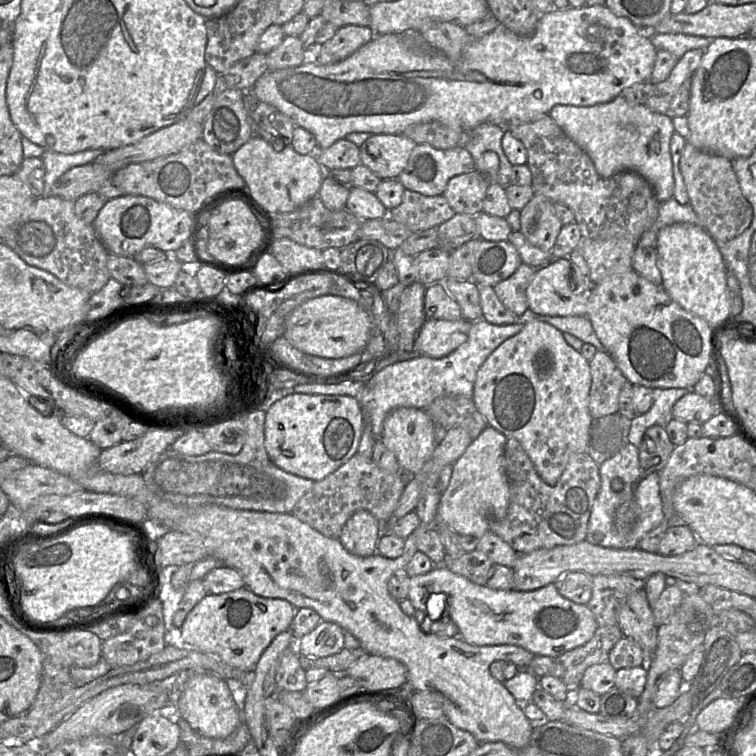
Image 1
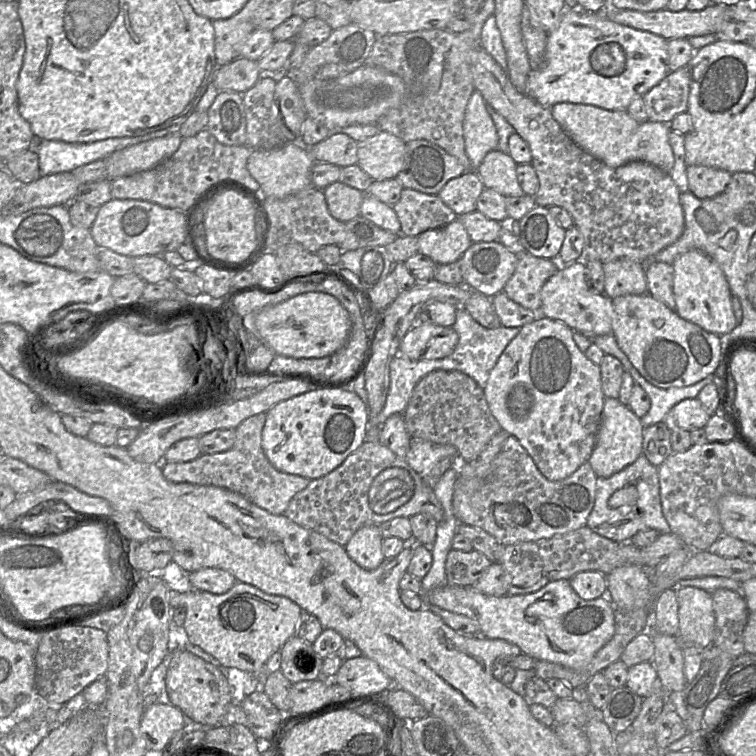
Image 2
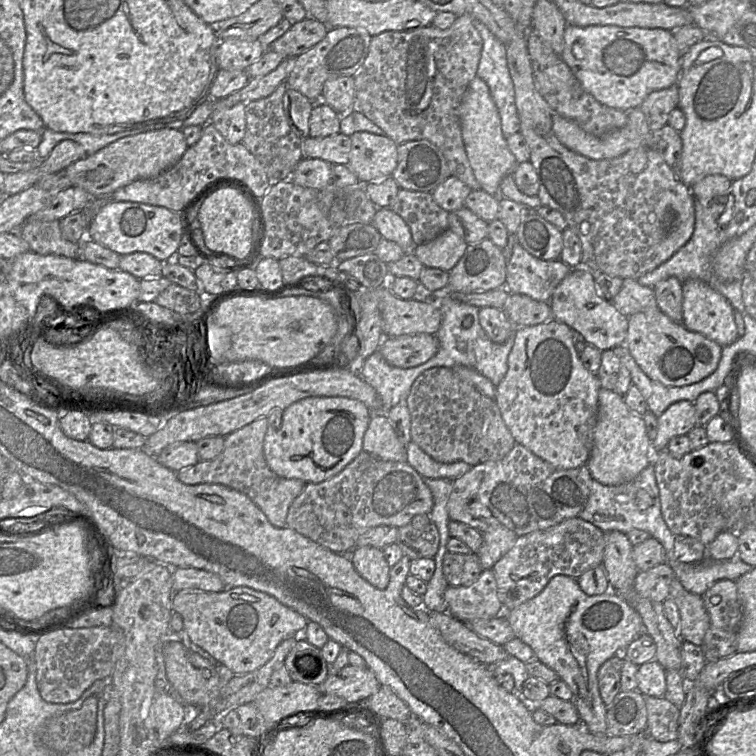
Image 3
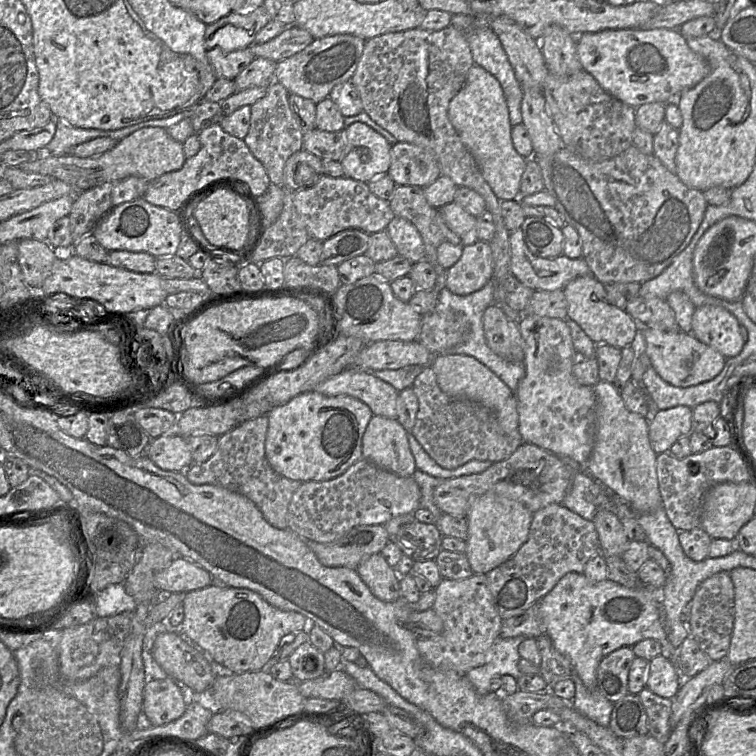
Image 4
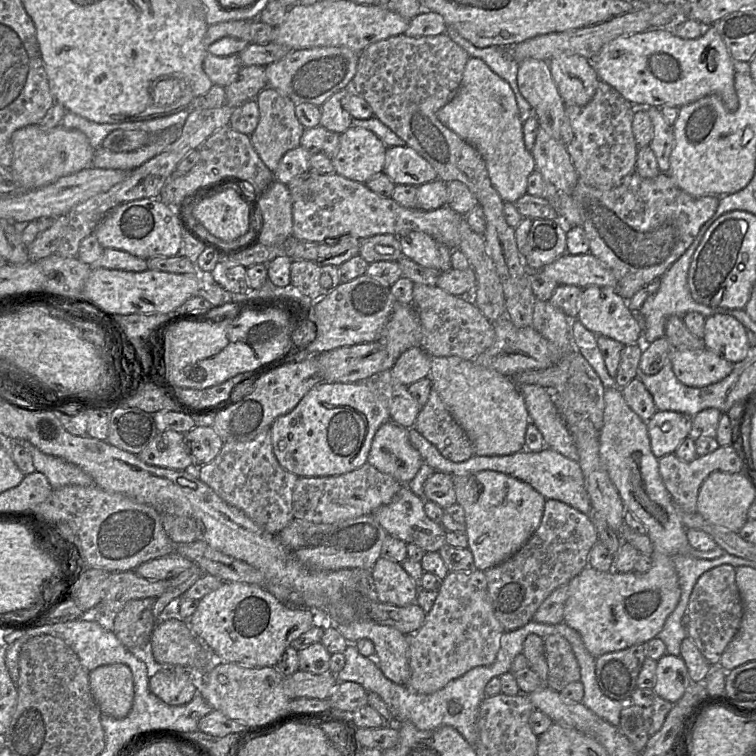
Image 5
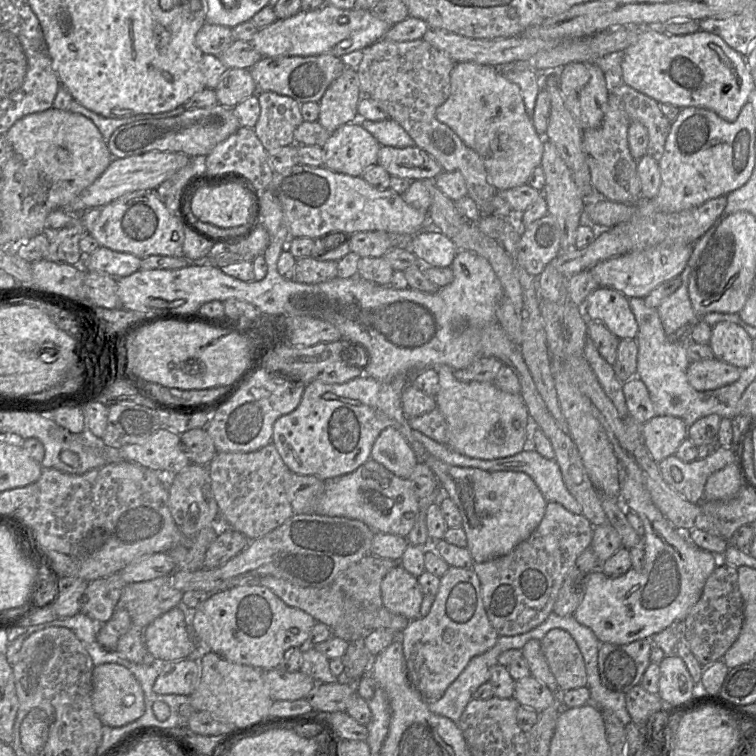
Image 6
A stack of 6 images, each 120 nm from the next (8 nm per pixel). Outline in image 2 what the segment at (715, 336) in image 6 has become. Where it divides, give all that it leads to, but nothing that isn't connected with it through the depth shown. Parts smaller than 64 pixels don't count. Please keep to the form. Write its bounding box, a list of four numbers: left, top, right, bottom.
[672,250,737,336]

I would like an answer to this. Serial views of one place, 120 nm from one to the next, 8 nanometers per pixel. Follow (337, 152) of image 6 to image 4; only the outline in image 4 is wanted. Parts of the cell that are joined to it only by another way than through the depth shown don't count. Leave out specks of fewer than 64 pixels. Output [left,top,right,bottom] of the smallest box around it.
[341,122,392,183]

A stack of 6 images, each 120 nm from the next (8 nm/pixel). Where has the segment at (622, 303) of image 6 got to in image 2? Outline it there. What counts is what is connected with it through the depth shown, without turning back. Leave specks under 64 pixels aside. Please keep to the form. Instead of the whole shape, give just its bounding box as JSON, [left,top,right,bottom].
[539,260,614,339]

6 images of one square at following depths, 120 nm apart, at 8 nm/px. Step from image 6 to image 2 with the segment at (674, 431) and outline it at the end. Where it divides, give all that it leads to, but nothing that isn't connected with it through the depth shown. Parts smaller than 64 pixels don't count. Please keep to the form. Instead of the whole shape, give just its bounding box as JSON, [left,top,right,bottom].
[664,398,711,430]

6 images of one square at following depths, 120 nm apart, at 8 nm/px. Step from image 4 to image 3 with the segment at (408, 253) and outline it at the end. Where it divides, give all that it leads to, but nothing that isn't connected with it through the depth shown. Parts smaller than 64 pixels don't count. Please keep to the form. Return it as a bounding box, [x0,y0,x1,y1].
[372,208,414,252]

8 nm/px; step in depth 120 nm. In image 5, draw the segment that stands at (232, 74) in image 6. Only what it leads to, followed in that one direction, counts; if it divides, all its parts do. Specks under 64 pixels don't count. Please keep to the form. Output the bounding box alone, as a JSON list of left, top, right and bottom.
[225,66,266,108]

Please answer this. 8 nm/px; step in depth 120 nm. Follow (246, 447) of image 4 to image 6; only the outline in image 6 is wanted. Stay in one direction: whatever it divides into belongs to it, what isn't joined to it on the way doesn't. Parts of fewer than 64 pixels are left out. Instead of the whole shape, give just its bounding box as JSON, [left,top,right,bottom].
[208,443,294,540]

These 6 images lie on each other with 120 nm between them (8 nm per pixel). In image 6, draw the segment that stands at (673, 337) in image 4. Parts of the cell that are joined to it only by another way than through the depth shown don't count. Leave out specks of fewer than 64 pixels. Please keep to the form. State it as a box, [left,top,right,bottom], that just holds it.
[687,358,741,391]

